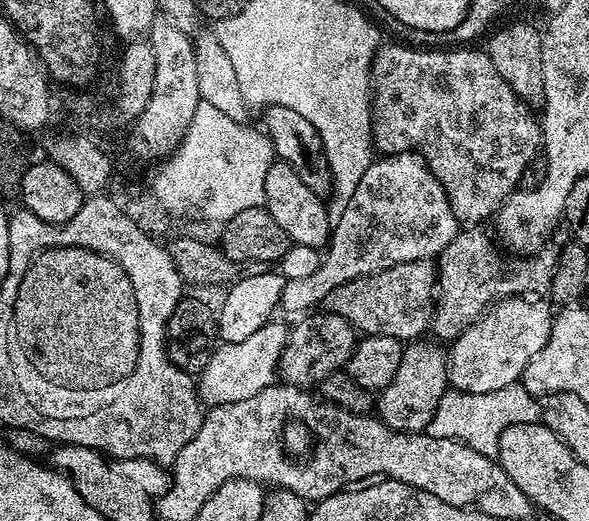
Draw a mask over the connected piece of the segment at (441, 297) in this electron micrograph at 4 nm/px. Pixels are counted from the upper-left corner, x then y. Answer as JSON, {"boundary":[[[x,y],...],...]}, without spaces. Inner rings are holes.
{"boundary":[[[478,225],[459,230],[458,236],[436,257],[436,306],[433,308],[432,331],[439,335],[439,340],[457,339],[461,331],[473,325],[499,299],[542,297],[552,285],[552,273],[558,264],[558,251],[552,249],[553,246],[541,247],[529,257],[515,258],[514,267],[505,267],[498,260],[499,248],[491,232],[482,230],[486,229]]]}

